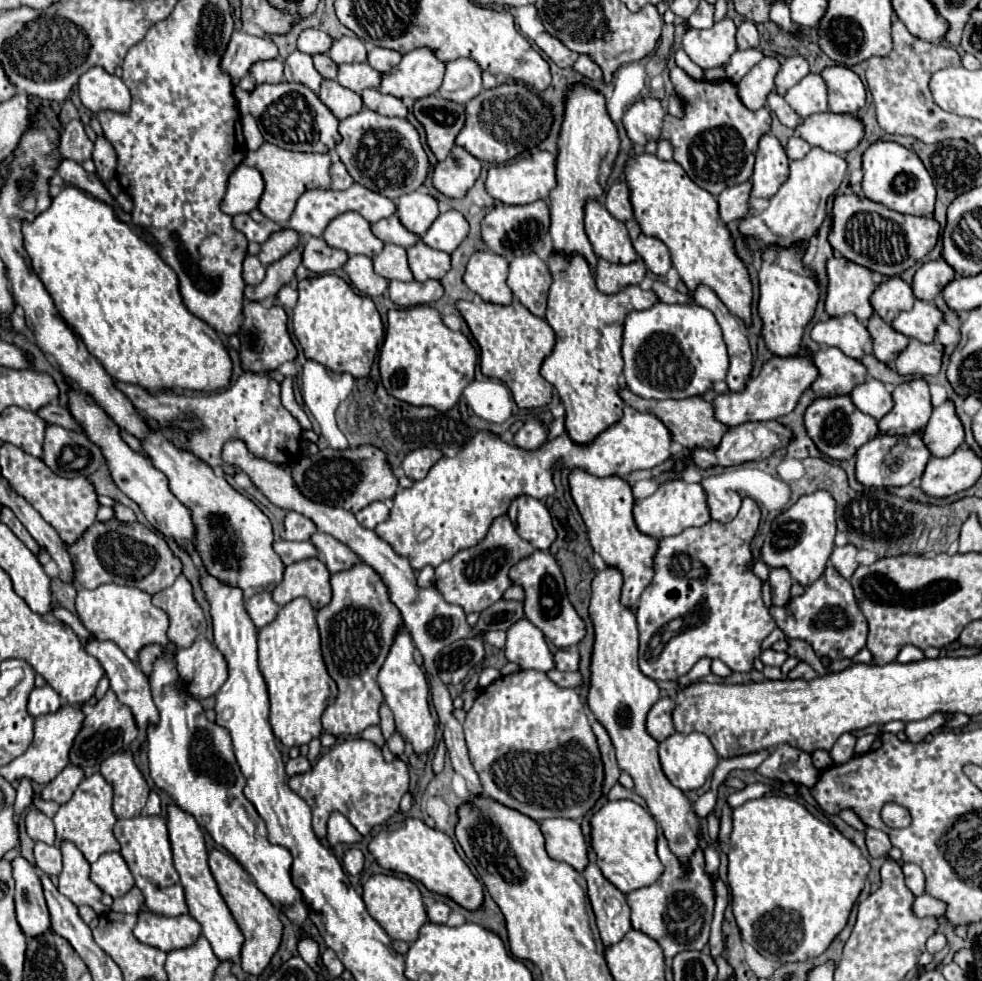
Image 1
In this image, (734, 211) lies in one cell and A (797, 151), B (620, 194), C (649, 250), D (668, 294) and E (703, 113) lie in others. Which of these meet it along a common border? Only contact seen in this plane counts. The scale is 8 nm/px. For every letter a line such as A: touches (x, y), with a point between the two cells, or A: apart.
A: apart
B: apart
C: apart
D: apart
E: touches (732, 186)

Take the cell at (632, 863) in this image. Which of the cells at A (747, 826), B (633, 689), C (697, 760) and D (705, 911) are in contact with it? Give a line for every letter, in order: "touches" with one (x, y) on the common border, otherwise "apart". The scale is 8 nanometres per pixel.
A: apart
B: touches (653, 818)
C: apart
D: touches (650, 884)

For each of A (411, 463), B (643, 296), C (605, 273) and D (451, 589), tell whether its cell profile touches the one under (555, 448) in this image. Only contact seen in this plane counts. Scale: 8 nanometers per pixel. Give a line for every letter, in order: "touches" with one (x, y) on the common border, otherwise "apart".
A: touches (429, 469)
B: touches (598, 434)
C: apart
D: touches (474, 544)

